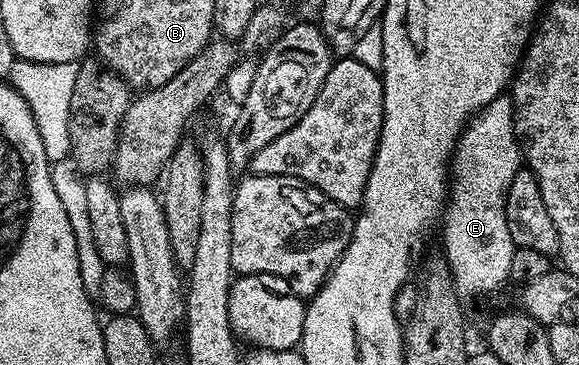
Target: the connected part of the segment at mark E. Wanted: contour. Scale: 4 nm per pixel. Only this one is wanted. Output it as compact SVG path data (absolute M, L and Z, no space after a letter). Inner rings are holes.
M502 93L495 101L470 118L457 140L451 160L451 182L447 187L447 202L443 212L445 223L445 252L443 258L449 265L449 273L453 276L453 289L462 304L469 305L480 295L488 291L497 291L501 283L510 282L509 270L515 244L511 237L511 229L507 229L507 189L511 189L511 181L515 181L515 173L522 170L523 151L519 146L517 125L513 121L512 94Z

